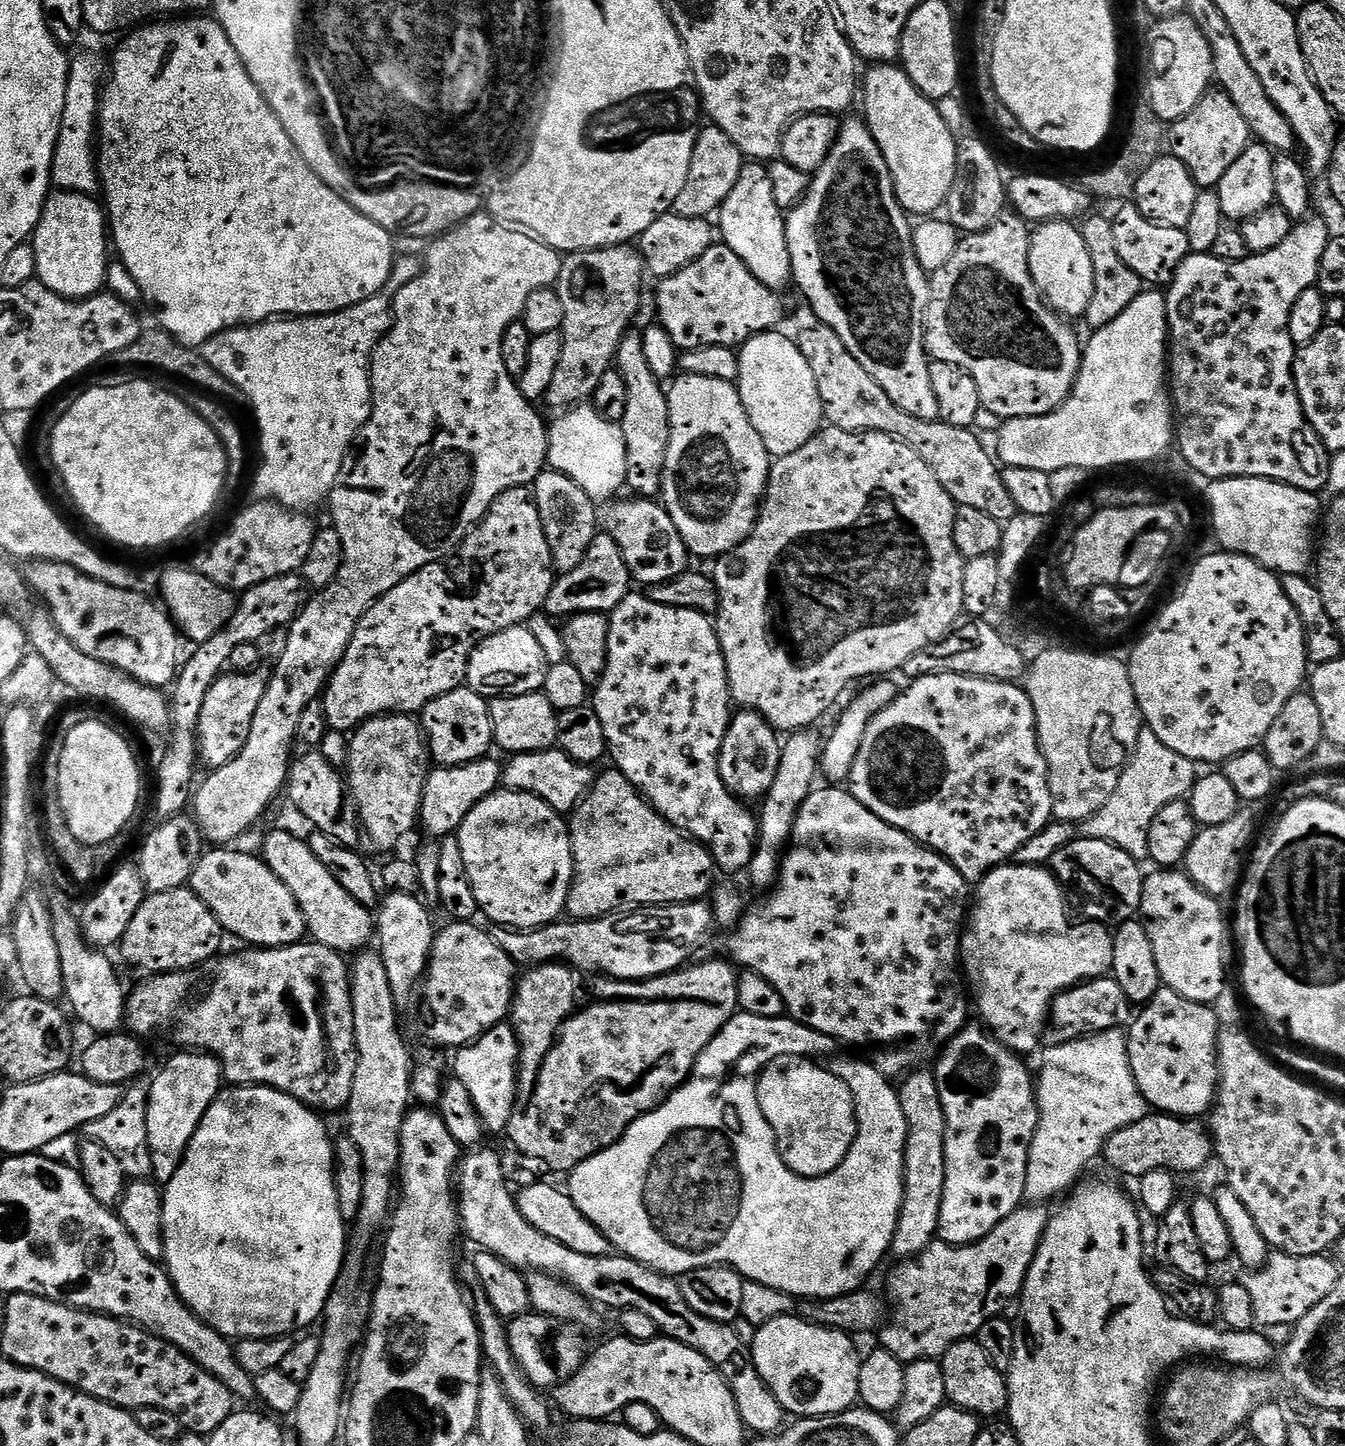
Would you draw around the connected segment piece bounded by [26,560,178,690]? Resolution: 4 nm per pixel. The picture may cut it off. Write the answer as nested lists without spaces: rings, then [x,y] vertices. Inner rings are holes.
[[[52,560],[31,561],[26,568],[26,579],[29,588],[51,612],[62,634],[66,634],[66,638],[70,638],[70,642],[74,642],[74,646],[78,646],[82,654],[100,660],[108,667],[131,676],[139,684],[148,684],[152,688],[164,690],[175,681],[178,671],[178,660],[176,664],[178,629],[163,607],[155,608],[146,597],[139,596],[141,594],[139,591],[103,584],[74,570],[74,566],[55,564]]]

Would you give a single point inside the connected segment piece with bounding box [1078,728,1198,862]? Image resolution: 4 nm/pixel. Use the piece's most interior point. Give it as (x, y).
(1155, 776)

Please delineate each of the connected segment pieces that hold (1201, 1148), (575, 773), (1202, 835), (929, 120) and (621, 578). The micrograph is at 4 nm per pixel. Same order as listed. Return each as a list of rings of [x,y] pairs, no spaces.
[[[1167,1114],[1146,1115],[1138,1122],[1122,1126],[1122,1130],[1110,1134],[1102,1149],[1102,1160],[1105,1160],[1114,1171],[1133,1178],[1161,1170],[1173,1174],[1196,1172],[1214,1160],[1212,1133],[1200,1123],[1201,1121],[1196,1118]]]
[[[559,746],[541,752],[518,752],[509,760],[512,761],[505,763],[502,768],[503,787],[509,792],[534,794],[561,814],[575,812],[596,783],[597,773],[593,765],[574,762],[574,758],[570,758],[570,754],[563,752]]]
[[[1242,810],[1234,814],[1234,818],[1230,818],[1230,822],[1222,822],[1222,826],[1201,827],[1186,854],[1183,871],[1208,896],[1225,898],[1231,892],[1233,895],[1242,883],[1246,861],[1254,848],[1252,839],[1256,836],[1256,820],[1248,812],[1251,811]]]
[[[889,62],[869,68],[872,69],[862,76],[862,100],[864,96],[864,106],[868,110],[866,123],[878,134],[892,165],[898,202],[913,217],[931,217],[947,205],[950,190],[958,179],[957,133],[943,120],[937,105],[914,86],[903,67]]]
[[[597,531],[596,537],[590,542],[590,550],[586,550],[586,558],[582,558],[582,562],[578,562],[578,566],[574,566],[574,570],[557,575],[552,582],[552,589],[546,598],[543,611],[549,612],[552,616],[560,616],[559,618],[567,618],[577,616],[583,612],[602,612],[611,614],[617,606],[630,594],[628,587],[633,587],[634,581],[630,570],[626,566],[626,558],[622,558],[622,550],[618,546],[618,542],[613,538],[611,531]]]

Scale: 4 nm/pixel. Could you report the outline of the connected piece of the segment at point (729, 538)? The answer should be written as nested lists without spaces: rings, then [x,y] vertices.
[[[680,374],[671,381],[667,394],[668,409],[670,410],[670,442],[666,450],[666,466],[664,467],[664,477],[660,487],[663,506],[670,514],[674,526],[678,526],[678,534],[682,534],[682,542],[688,547],[688,551],[693,557],[712,556],[711,558],[719,558],[725,556],[727,552],[737,548],[752,533],[752,528],[756,524],[764,493],[768,491],[768,469],[770,467],[768,451],[762,442],[762,438],[758,438],[758,430],[754,430],[754,426],[750,426],[750,418],[742,406],[740,389],[736,384],[722,382],[722,378],[702,378],[701,376]]]

